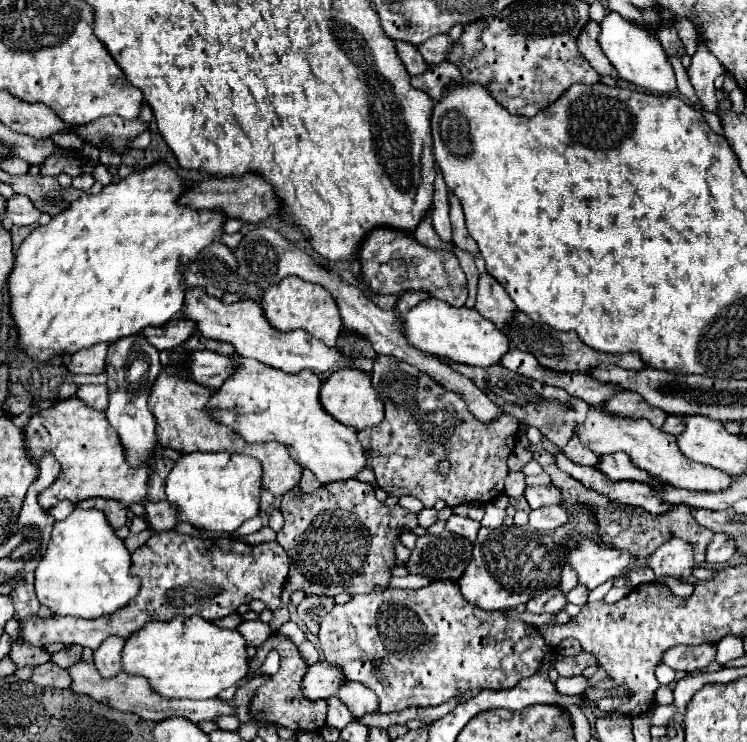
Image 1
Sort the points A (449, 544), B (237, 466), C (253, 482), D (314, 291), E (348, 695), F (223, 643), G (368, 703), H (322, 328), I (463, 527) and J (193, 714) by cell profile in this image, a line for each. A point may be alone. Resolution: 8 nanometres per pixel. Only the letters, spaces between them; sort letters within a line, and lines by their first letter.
A
B C
D H
E G
F
I
J

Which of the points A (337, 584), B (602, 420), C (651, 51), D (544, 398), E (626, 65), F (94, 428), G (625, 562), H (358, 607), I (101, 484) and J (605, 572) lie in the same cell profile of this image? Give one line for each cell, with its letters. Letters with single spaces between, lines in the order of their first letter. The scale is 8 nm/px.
A
B
C E
D
F I
G J
H

